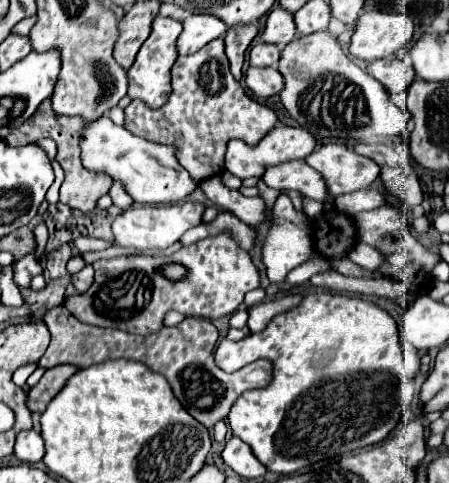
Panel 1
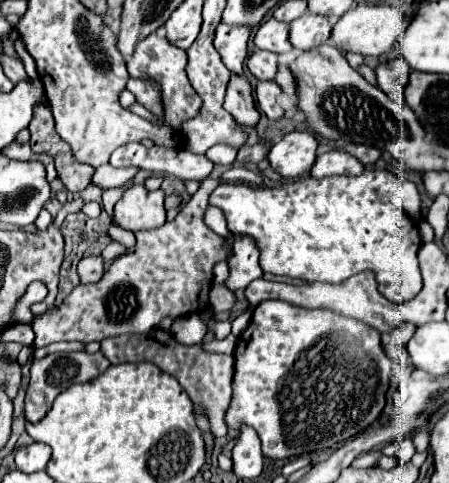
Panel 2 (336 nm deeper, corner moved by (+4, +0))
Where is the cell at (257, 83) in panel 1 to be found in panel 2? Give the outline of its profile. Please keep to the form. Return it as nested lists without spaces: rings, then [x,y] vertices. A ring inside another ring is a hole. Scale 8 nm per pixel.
[[[268,80],[268,82],[258,82],[256,84],[256,102],[258,102],[258,108],[270,118],[270,120],[276,120],[280,116],[284,116],[284,110],[282,106],[278,104],[278,94],[280,94],[280,86],[274,82],[274,80]]]

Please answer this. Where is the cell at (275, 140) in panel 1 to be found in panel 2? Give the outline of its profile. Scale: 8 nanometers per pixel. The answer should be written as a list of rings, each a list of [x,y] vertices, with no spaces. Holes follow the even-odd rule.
[[[294,130],[276,142],[268,152],[268,162],[274,172],[284,178],[298,178],[310,170],[316,160],[318,140],[310,132]]]

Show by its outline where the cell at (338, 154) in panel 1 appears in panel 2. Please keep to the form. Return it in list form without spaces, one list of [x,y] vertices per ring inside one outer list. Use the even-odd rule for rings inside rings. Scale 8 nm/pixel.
[[[330,150],[326,154],[320,154],[310,170],[314,178],[324,178],[332,174],[346,174],[346,176],[358,176],[364,172],[364,166],[358,158],[344,150]]]

